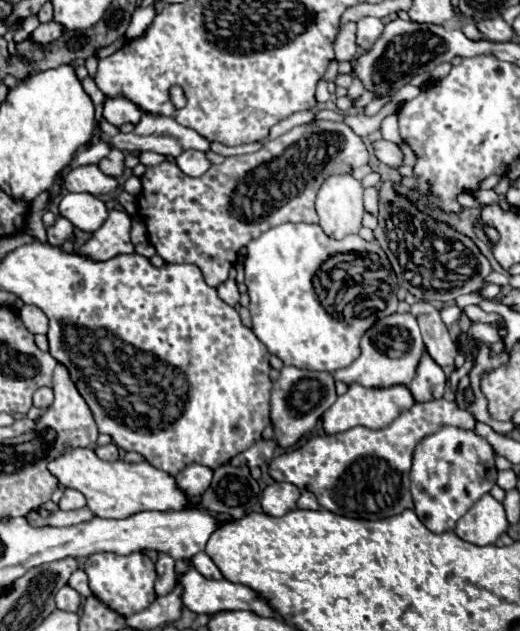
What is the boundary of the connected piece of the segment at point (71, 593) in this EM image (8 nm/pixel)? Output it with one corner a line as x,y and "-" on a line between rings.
64,586
58,594
56,594
56,606
64,612
78,612
82,604
82,598
76,590
72,590
70,586

